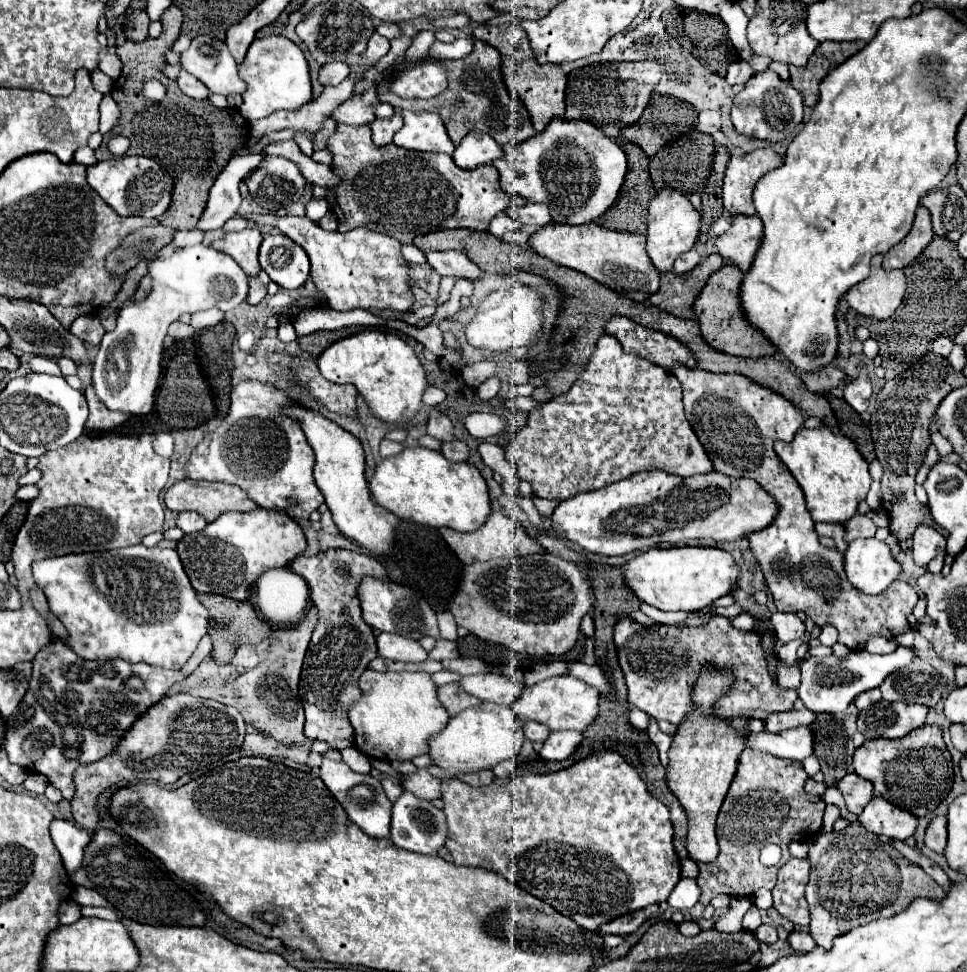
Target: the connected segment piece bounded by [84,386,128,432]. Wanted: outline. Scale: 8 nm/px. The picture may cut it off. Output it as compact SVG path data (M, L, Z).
M88 386L84 390L86 394L86 400L88 400L88 408L90 408L90 418L86 422L86 430L112 430L116 426L120 426L122 422L128 420L128 414L122 414L122 412L112 412L108 410L106 406L102 406L102 402L96 398L94 394L94 388Z

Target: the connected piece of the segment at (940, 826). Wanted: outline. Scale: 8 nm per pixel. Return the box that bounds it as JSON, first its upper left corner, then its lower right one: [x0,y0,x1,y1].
[924,816,946,854]

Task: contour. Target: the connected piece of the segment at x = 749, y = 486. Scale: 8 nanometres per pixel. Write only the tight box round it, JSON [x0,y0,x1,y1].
[552,470,778,556]

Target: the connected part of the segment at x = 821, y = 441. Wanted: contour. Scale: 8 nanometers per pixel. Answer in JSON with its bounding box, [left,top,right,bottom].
[774,426,872,522]

